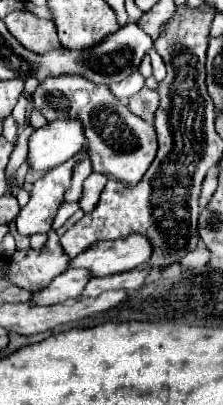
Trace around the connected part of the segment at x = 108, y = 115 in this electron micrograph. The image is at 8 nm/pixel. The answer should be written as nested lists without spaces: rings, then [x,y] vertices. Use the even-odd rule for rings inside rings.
[[[78,76],[46,78],[36,88],[34,96],[30,98],[30,104],[40,108],[46,120],[80,118],[84,124],[84,134],[88,140],[88,156],[92,160],[94,172],[114,178],[126,186],[136,186],[156,156],[158,144],[156,144],[154,126],[134,116],[128,110],[128,106],[124,106],[118,98],[110,94],[108,86],[92,84],[86,78],[78,78]]]

